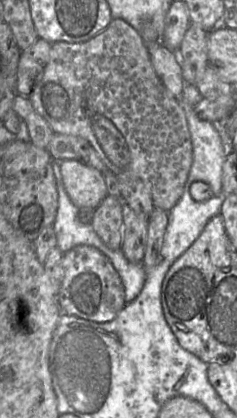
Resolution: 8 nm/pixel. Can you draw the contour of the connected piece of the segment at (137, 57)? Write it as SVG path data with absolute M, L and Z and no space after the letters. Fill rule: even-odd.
M113 18L110 24L96 36L85 42L52 43L49 61L38 77L29 99L34 109L47 121L54 133L79 136L86 139L95 149L103 163L115 174L135 174L148 185L153 205L169 212L183 195L193 161L193 150L188 122L181 103L166 89L157 76L150 60L148 49L138 31L123 19Z

